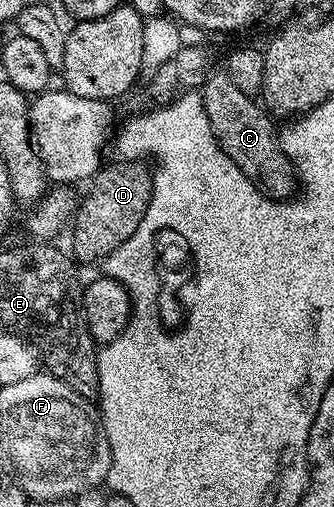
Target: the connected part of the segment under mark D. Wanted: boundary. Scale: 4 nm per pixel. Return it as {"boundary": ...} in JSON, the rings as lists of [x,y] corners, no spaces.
{"boundary":[[[106,163],[104,167],[98,171],[97,175],[92,177],[91,183],[88,185],[88,187],[90,186],[89,193],[83,196],[83,199],[80,201],[79,207],[75,213],[75,219],[71,224],[71,232],[73,228],[73,250],[71,249],[71,252],[82,265],[84,265],[83,263],[93,264],[96,260],[97,263],[104,261],[105,257],[110,256],[119,246],[123,246],[123,242],[127,242],[127,238],[131,238],[131,234],[135,234],[135,230],[139,230],[139,222],[143,222],[143,214],[147,210],[149,199],[153,193],[153,178],[150,169],[145,169],[141,164],[108,164],[109,163]]]}

